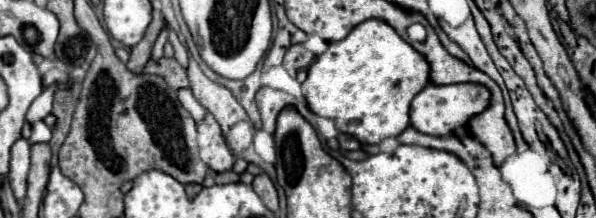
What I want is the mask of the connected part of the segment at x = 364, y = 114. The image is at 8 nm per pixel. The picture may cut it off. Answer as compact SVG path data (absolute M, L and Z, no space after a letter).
M368 19L356 29L352 29L346 39L330 43L328 49L312 61L312 65L308 67L308 77L302 83L302 95L310 111L320 117L332 119L340 133L352 135L362 145L380 143L386 137L400 135L410 125L410 101L430 83L428 71L430 67L426 59L416 49L412 49L402 37L398 37L398 33L388 23Z

